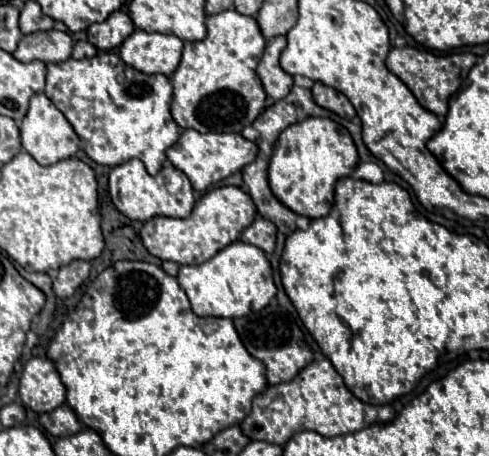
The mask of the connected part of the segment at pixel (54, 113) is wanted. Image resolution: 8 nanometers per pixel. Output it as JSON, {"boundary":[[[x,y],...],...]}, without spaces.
{"boundary":[[[35,94],[31,98],[29,110],[27,110],[19,130],[21,130],[21,148],[25,152],[29,152],[41,166],[49,166],[59,160],[71,158],[71,156],[75,156],[75,152],[79,148],[79,138],[73,132],[71,124],[65,120],[65,116],[53,106],[53,102],[45,94]]]}

